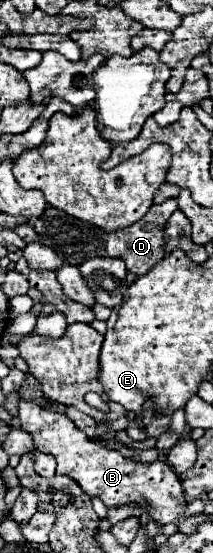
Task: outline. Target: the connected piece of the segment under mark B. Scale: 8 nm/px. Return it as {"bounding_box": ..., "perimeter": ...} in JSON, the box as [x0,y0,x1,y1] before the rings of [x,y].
{"bounding_box":[19,401,187,523],"perimeter":[[[19,401],[21,427],[31,433],[35,445],[43,453],[51,453],[57,461],[57,473],[71,477],[89,497],[99,497],[105,507],[141,505],[153,521],[175,523],[187,507],[179,475],[163,461],[139,463],[125,459],[119,451],[107,449],[99,441],[91,441],[65,413],[41,409],[33,401]]]}

